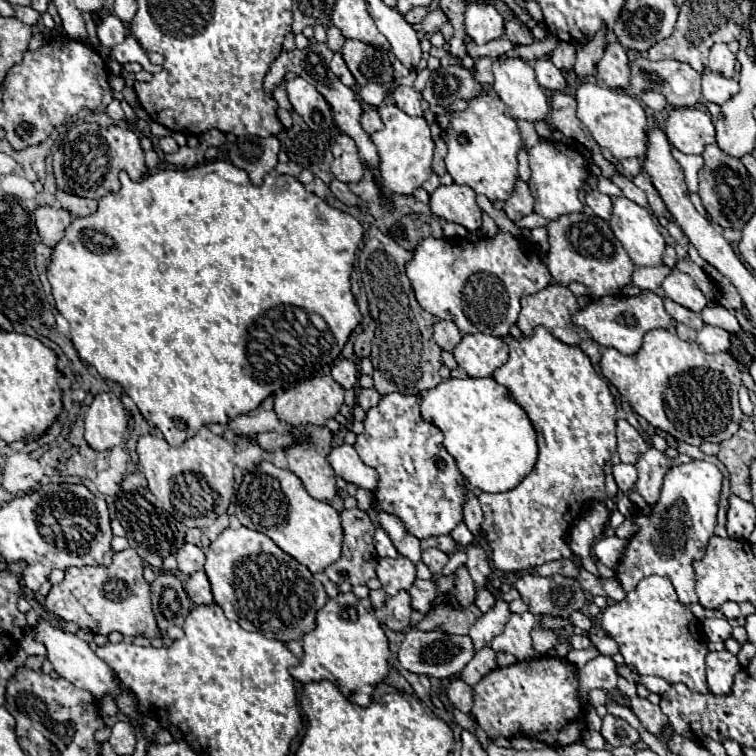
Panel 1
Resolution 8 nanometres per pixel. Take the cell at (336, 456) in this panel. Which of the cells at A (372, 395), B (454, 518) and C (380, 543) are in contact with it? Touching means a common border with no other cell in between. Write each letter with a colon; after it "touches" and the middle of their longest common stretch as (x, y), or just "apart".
A: apart
B: touches (367, 466)
C: apart

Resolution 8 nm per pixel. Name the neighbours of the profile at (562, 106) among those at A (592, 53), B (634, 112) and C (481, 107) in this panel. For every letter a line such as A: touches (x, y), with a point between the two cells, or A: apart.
A: apart
B: touches (585, 125)
C: apart

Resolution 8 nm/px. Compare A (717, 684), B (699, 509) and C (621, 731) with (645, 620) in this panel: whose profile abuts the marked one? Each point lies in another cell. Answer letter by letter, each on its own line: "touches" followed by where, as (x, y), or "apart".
A: touches (705, 672)
B: touches (665, 578)
C: apart

